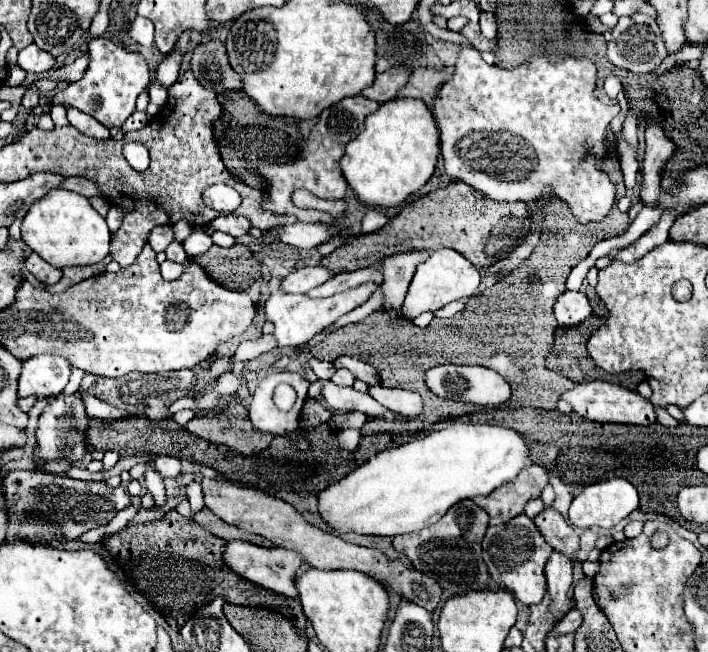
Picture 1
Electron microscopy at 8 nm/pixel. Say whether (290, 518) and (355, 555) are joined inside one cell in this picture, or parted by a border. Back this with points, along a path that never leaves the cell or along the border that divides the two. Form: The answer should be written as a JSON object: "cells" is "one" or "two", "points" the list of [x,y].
{"cells":"one","points":[[319,549]]}

